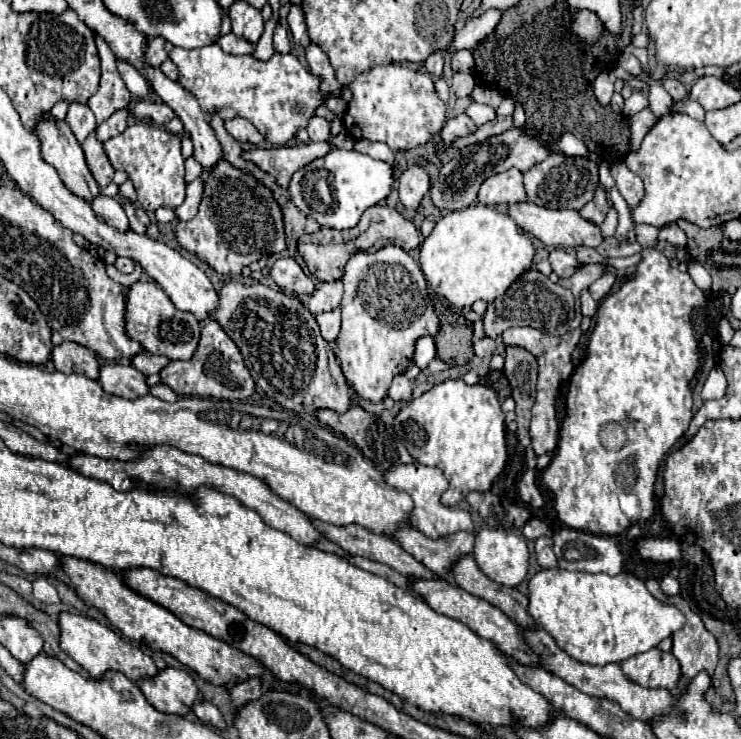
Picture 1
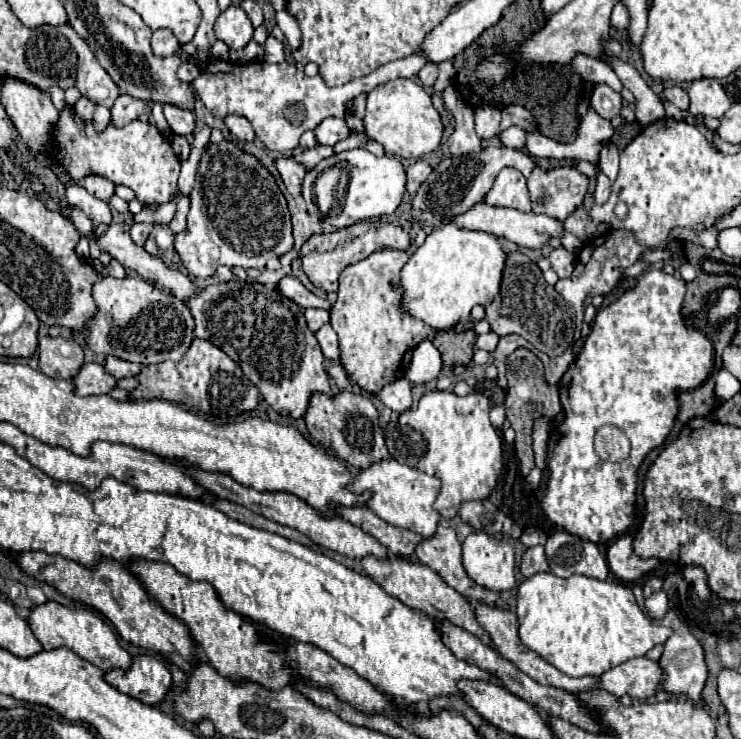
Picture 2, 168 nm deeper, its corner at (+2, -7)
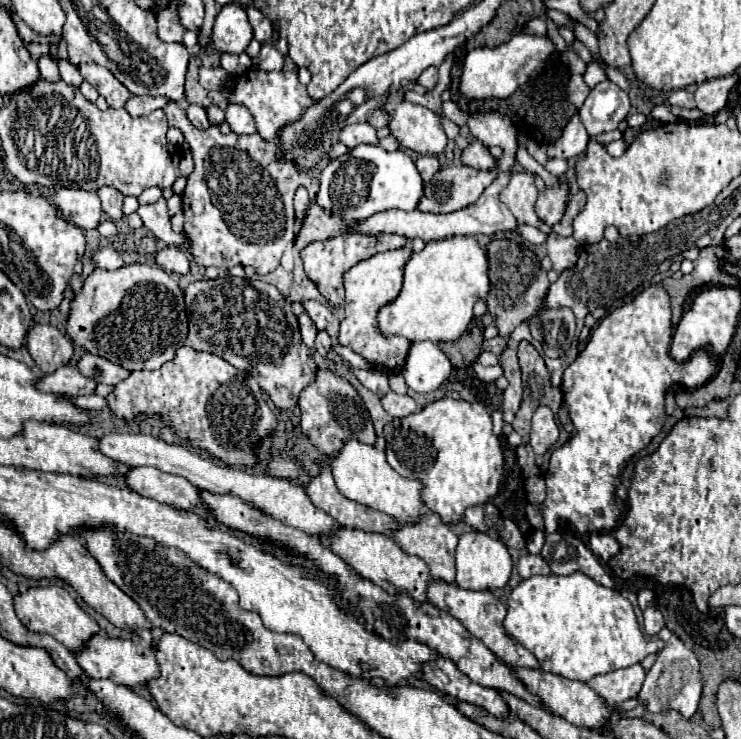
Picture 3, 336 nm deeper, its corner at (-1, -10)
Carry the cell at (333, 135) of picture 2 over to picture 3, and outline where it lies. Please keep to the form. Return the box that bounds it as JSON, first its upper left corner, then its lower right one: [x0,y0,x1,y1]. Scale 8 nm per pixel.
[340,122,378,150]

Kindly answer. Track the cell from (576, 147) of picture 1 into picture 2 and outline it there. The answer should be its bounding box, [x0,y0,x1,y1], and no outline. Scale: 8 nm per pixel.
[499,105,535,131]

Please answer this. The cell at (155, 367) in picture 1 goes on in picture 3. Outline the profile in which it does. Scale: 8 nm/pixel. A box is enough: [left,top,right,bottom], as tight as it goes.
[78,354,130,384]

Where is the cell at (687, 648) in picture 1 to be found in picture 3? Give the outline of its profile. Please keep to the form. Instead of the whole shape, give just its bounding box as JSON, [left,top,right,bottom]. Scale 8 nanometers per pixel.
[638,628,702,720]

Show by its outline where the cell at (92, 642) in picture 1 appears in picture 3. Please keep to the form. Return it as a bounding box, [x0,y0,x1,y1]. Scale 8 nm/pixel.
[14,584,100,652]

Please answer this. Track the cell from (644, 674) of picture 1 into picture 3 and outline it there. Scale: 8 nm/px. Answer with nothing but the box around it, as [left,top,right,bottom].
[586,664,646,706]

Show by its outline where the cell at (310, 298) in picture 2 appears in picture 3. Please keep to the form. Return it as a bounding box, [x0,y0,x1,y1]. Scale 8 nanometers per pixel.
[304,300,338,344]

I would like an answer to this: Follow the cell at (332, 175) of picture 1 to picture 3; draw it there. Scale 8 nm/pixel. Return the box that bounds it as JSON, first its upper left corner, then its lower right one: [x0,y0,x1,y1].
[318,144,424,220]

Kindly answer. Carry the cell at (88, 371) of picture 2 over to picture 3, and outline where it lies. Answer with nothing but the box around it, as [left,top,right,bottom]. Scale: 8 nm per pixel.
[36,366,96,396]

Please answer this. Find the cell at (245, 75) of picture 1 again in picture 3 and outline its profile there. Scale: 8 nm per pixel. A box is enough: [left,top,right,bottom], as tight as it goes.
[226,70,314,140]

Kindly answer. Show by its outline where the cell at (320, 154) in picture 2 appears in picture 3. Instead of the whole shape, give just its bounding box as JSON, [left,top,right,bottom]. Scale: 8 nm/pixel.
[164,102,310,276]

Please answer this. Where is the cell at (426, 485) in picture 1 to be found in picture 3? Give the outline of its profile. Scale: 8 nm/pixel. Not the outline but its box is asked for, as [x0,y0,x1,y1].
[330,440,426,522]

